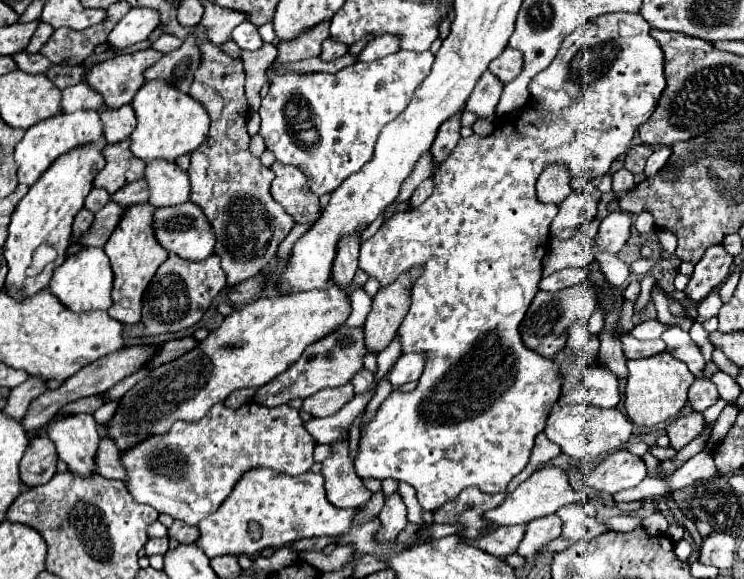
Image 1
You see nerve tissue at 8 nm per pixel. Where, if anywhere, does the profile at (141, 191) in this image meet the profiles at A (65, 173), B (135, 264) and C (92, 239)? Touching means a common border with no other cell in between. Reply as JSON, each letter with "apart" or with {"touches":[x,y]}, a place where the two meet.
{"A":"apart","B":{"touches":[136,203]},"C":{"touches":[118,203]}}

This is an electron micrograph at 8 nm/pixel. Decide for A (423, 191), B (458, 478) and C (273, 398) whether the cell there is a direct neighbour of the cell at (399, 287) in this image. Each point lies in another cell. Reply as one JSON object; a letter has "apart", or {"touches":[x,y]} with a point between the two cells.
{"A":"apart","B":{"touches":[408,292]},"C":{"touches":[363,341]}}

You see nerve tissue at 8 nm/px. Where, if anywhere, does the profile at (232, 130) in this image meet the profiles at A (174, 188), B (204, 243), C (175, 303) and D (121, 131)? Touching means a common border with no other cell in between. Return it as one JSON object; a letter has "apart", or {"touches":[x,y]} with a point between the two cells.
{"A":{"touches":[190,185]},"B":{"touches":[207,221]},"C":{"touches":[221,267]},"D":"apart"}

